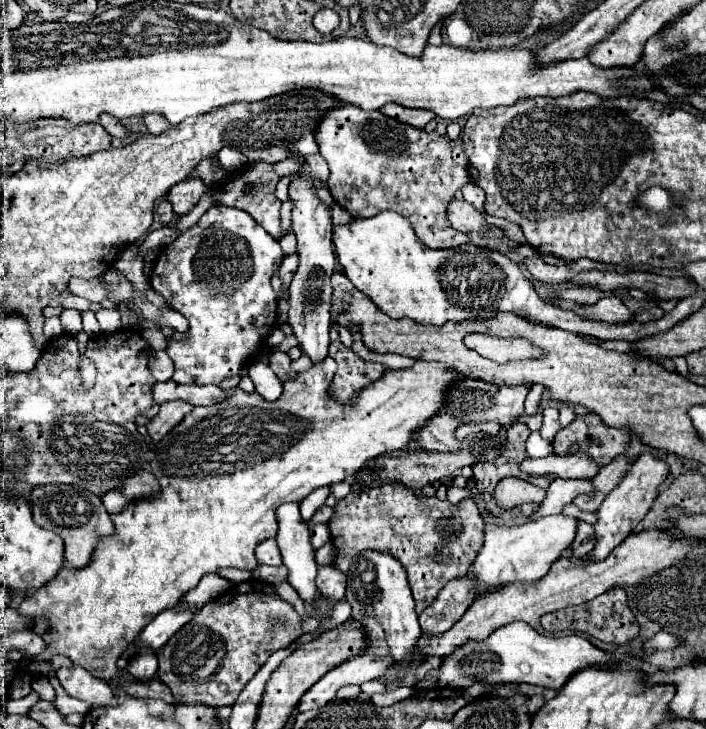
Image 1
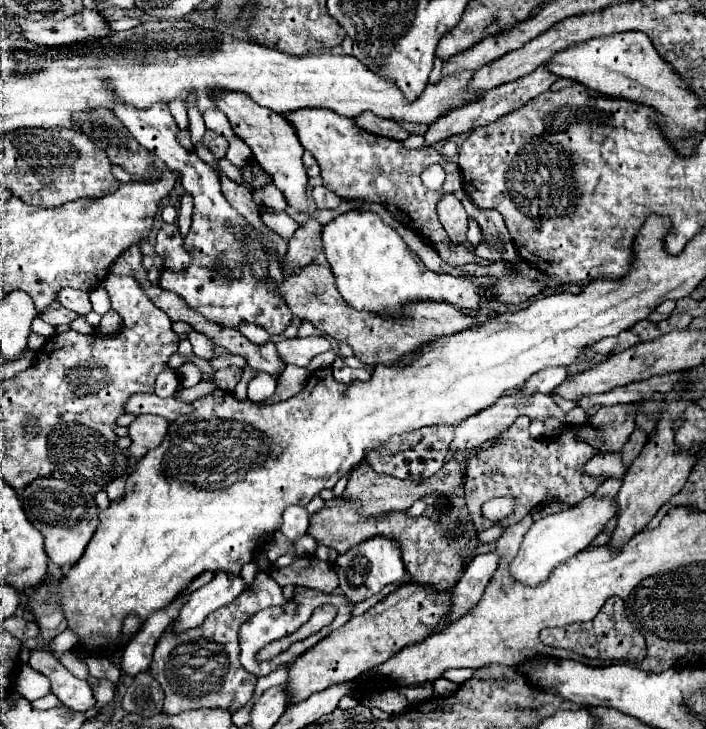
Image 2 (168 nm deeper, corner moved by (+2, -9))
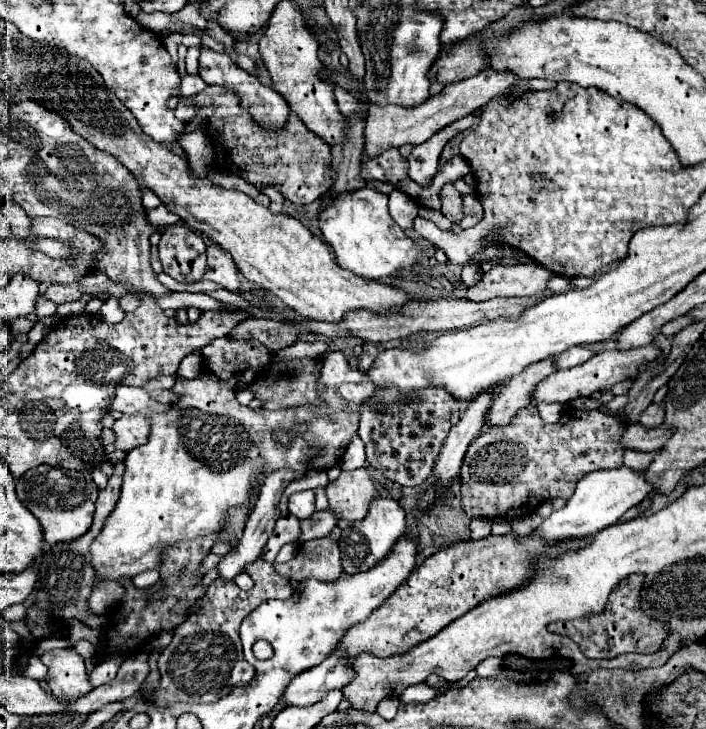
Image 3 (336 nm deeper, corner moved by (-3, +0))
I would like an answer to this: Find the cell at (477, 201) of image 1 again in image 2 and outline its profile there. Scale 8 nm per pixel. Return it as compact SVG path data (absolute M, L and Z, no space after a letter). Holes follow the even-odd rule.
M463 198L463 208L481 226L481 242L475 246L475 254L485 260L507 260L517 262L517 250L507 232L503 218L495 210L479 210L469 198Z

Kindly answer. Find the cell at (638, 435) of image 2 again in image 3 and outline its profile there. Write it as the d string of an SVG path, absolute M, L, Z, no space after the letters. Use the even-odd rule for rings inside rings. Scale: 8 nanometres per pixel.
M652 403L652 405L642 413L640 423L642 423L644 427L658 427L658 425L662 425L662 419L664 419L664 409L662 409L662 405Z

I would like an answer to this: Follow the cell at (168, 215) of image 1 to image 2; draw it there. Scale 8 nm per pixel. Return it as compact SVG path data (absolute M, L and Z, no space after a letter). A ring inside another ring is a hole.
M165 224L161 232L157 232L155 244L157 256L163 258L163 266L173 272L183 272L189 268L189 250L183 244L183 236L175 224Z

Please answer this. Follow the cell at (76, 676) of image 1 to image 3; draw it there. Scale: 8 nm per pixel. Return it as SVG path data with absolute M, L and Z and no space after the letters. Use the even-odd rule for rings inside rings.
M52 649L40 659L48 667L46 683L54 697L78 699L92 691L90 679L84 669L84 659L76 651Z

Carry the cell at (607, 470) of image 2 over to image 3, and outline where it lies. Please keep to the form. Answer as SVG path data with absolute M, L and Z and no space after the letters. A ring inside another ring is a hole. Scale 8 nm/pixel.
M634 423L630 427L626 427L620 445L624 449L634 449L640 453L650 453L656 451L658 447L662 447L662 443L666 443L666 439L670 437L670 431L666 431L664 427L654 427L654 429L646 429L640 423Z

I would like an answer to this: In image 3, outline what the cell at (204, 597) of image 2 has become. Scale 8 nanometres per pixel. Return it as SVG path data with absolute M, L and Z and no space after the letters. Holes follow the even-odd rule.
M276 471L274 475L268 475L268 477L266 477L264 485L260 487L258 499L256 499L256 503L254 503L254 507L252 507L252 511L250 511L250 515L248 515L248 521L246 521L246 527L244 527L242 539L240 539L238 545L236 545L228 555L224 555L224 557L220 559L220 563L218 563L218 575L220 575L220 579L224 579L224 581L234 581L236 575L244 573L246 567L252 565L252 563L258 559L258 555L260 555L260 551L262 551L268 535L270 535L272 529L274 529L274 523L276 523L278 517L280 517L278 503L280 503L280 495L282 495L282 491L284 491L284 487L286 487L288 483L290 483L290 471Z

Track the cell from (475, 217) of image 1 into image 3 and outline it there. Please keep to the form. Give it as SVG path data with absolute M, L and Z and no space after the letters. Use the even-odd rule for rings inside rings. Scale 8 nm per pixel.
M444 185L440 191L440 199L442 199L442 213L454 225L460 225L460 221L464 217L464 205L462 205L460 191L454 185Z

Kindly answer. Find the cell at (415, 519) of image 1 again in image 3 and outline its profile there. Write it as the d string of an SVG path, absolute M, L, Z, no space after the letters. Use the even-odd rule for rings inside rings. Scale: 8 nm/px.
M326 509L326 511L316 511L314 515L310 515L310 519L302 519L300 523L302 523L300 541L310 541L326 537L336 527L338 517L332 509Z

